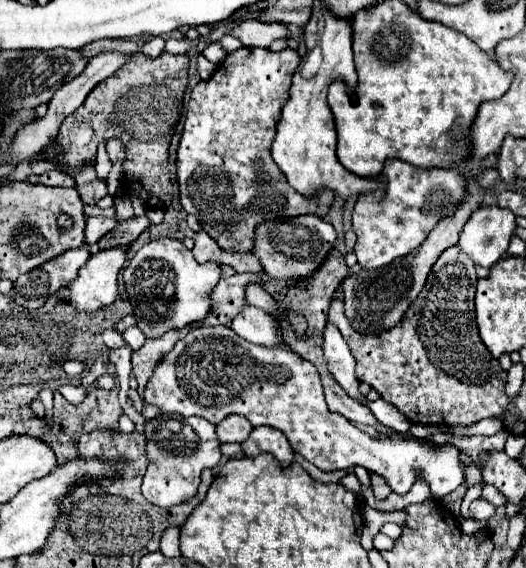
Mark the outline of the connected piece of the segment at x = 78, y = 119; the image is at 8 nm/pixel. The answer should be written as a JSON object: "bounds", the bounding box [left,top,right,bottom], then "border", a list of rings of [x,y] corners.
{"bounds":[47,53,189,208],"border":[[[133,53],[125,65],[121,69],[117,69],[117,73],[113,73],[111,77],[107,77],[105,81],[97,83],[97,89],[93,89],[85,103],[73,113],[69,115],[63,125],[61,131],[57,135],[57,143],[61,145],[59,153],[47,153],[47,159],[57,161],[59,169],[77,179],[77,191],[81,195],[81,201],[85,205],[93,205],[95,201],[99,201],[101,197],[107,195],[107,183],[101,181],[97,177],[95,171],[95,159],[97,159],[97,147],[99,143],[107,143],[109,139],[119,139],[125,145],[125,161],[123,161],[123,181],[125,187],[131,193],[137,193],[137,197],[150,208],[169,207],[171,205],[171,175],[167,169],[167,149],[171,143],[171,137],[175,133],[175,127],[179,123],[181,117],[181,109],[183,109],[183,93],[187,87],[187,67],[189,67],[189,59],[187,55],[169,55],[169,53],[161,53],[157,59],[149,59],[143,53]]]}

